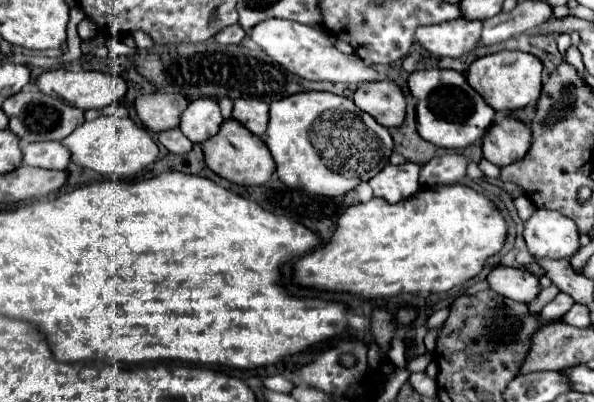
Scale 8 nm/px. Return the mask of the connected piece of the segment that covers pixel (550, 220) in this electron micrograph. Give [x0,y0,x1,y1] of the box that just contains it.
[524,208,578,258]

